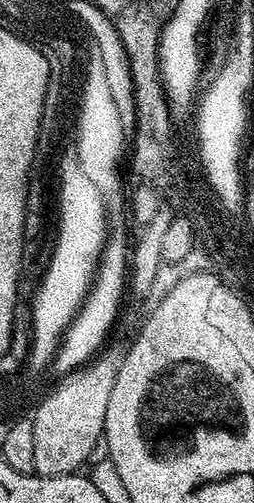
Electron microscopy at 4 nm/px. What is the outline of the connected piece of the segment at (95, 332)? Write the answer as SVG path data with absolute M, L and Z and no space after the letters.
M108 236L101 249L90 291L76 316L73 317L73 321L67 328L65 336L62 337L61 344L54 356L53 367L59 371L58 374L64 375L88 364L100 350L99 345L108 335L117 317L123 293L127 291L130 261L131 245L128 245L121 237Z

